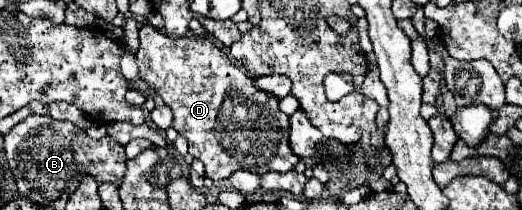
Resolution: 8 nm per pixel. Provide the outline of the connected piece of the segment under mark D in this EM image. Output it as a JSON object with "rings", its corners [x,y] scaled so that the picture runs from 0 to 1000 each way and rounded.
{"rings":[[[276,110],[268,138],[268,233],[261,252],[261,290],[272,376],[280,376],[333,529],[330,605],[360,662],[360,729],[391,776],[395,843],[406,862],[433,852],[460,805],[498,833],[513,814],[548,824],[571,776],[571,748],[552,710],[552,548],[533,519],[533,471],[487,424],[483,367],[460,338],[448,290],[402,186],[375,167],[333,176],[310,138],[295,138],[287,110]]]}

